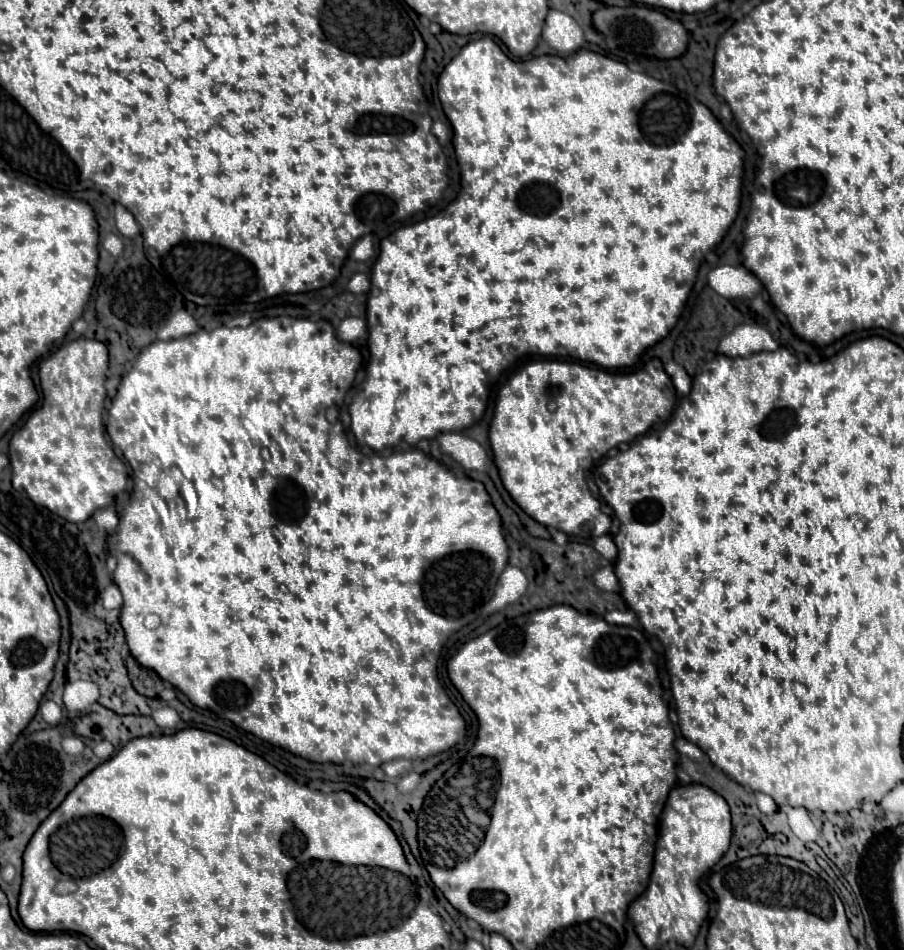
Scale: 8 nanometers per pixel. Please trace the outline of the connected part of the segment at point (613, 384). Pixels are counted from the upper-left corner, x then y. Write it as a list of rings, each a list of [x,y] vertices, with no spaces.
[[[540,359],[517,371],[499,391],[495,415],[489,429],[489,441],[499,467],[501,481],[513,501],[535,521],[551,525],[567,535],[599,537],[607,535],[613,521],[601,511],[601,503],[587,485],[587,471],[593,461],[619,443],[633,441],[657,421],[665,421],[673,409],[675,395],[669,389],[665,371],[629,371],[611,373],[578,361]]]

